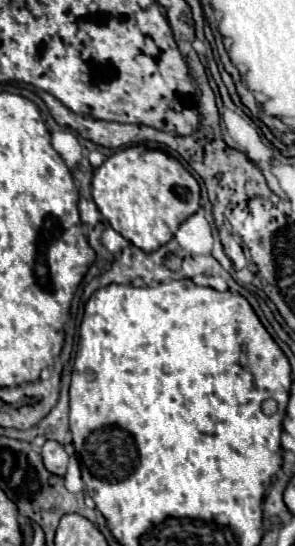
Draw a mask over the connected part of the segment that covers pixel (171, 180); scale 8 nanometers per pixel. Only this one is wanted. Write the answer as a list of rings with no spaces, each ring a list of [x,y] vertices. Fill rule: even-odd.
[[[134,145],[116,151],[94,171],[92,199],[114,231],[144,253],[152,253],[174,237],[184,219],[198,211],[200,185],[178,159],[158,149]]]

